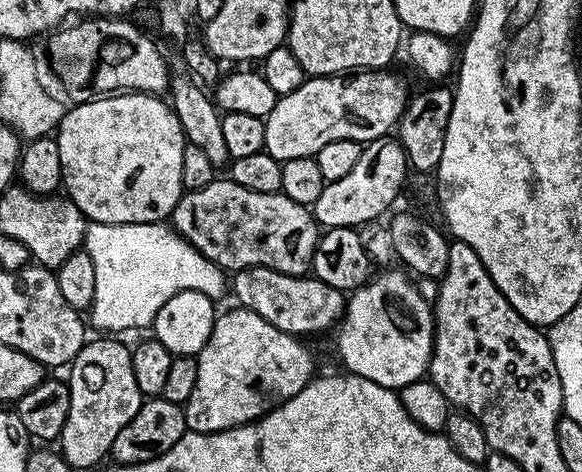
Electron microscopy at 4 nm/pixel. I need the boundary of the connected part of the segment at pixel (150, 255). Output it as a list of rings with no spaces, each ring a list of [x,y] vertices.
[[[165,221],[136,224],[90,222],[86,228],[84,248],[92,256],[92,264],[96,264],[96,296],[88,311],[88,322],[98,332],[134,330],[137,326],[153,327],[156,312],[160,312],[160,308],[164,308],[164,304],[168,304],[168,300],[180,292],[199,290],[204,292],[204,296],[218,300],[228,290],[228,278],[222,267],[208,260],[208,256],[180,237],[173,225]]]

